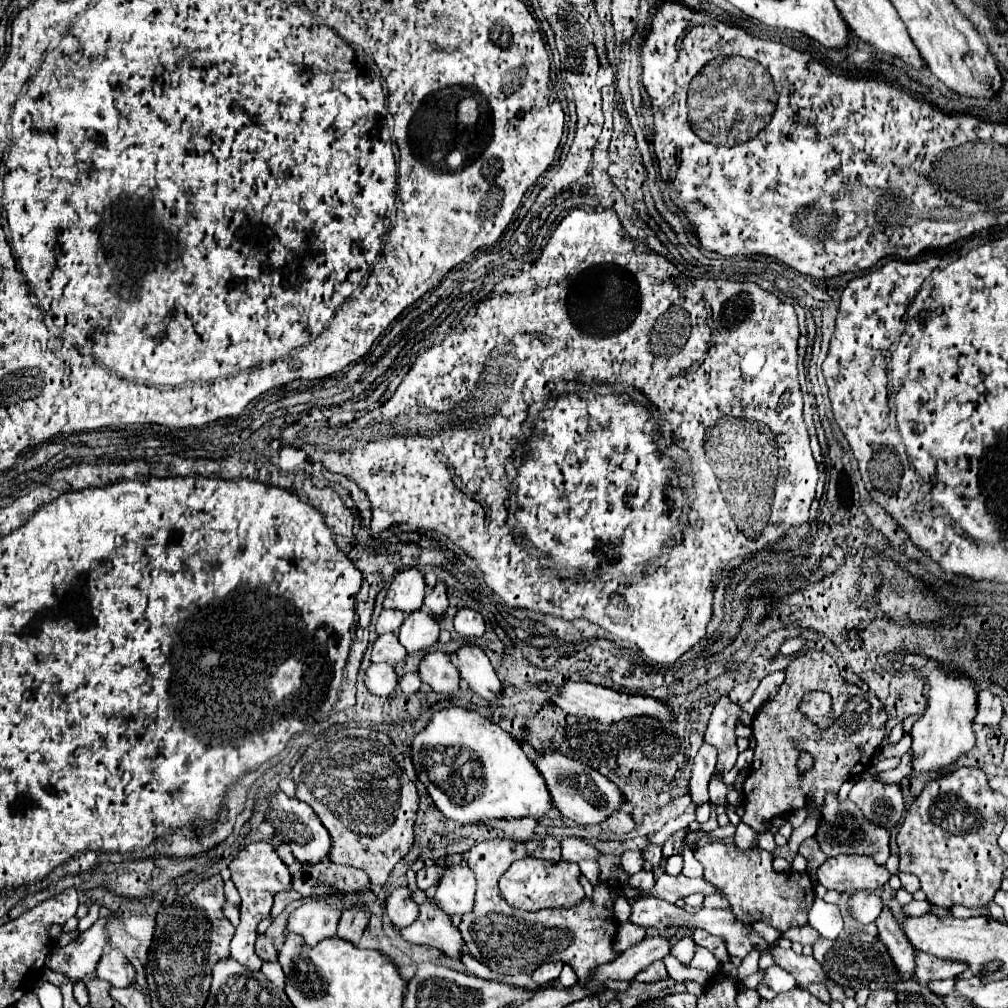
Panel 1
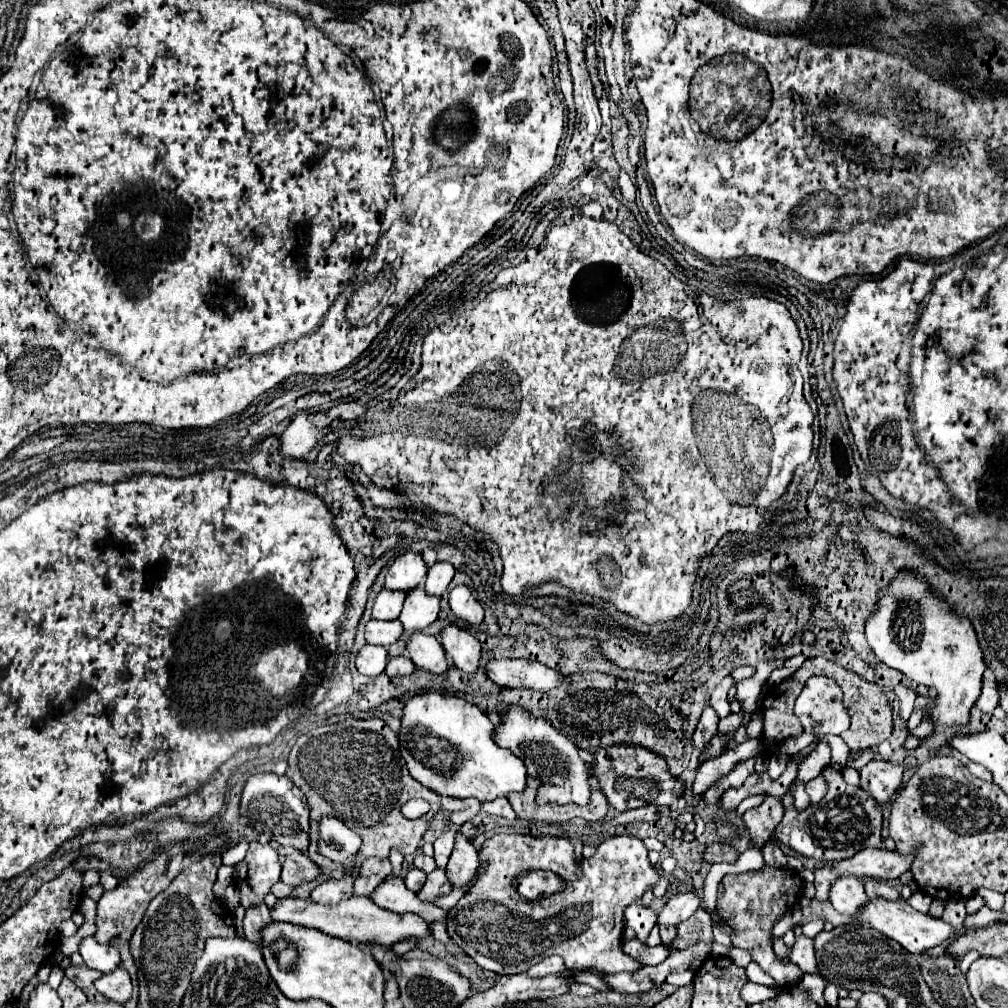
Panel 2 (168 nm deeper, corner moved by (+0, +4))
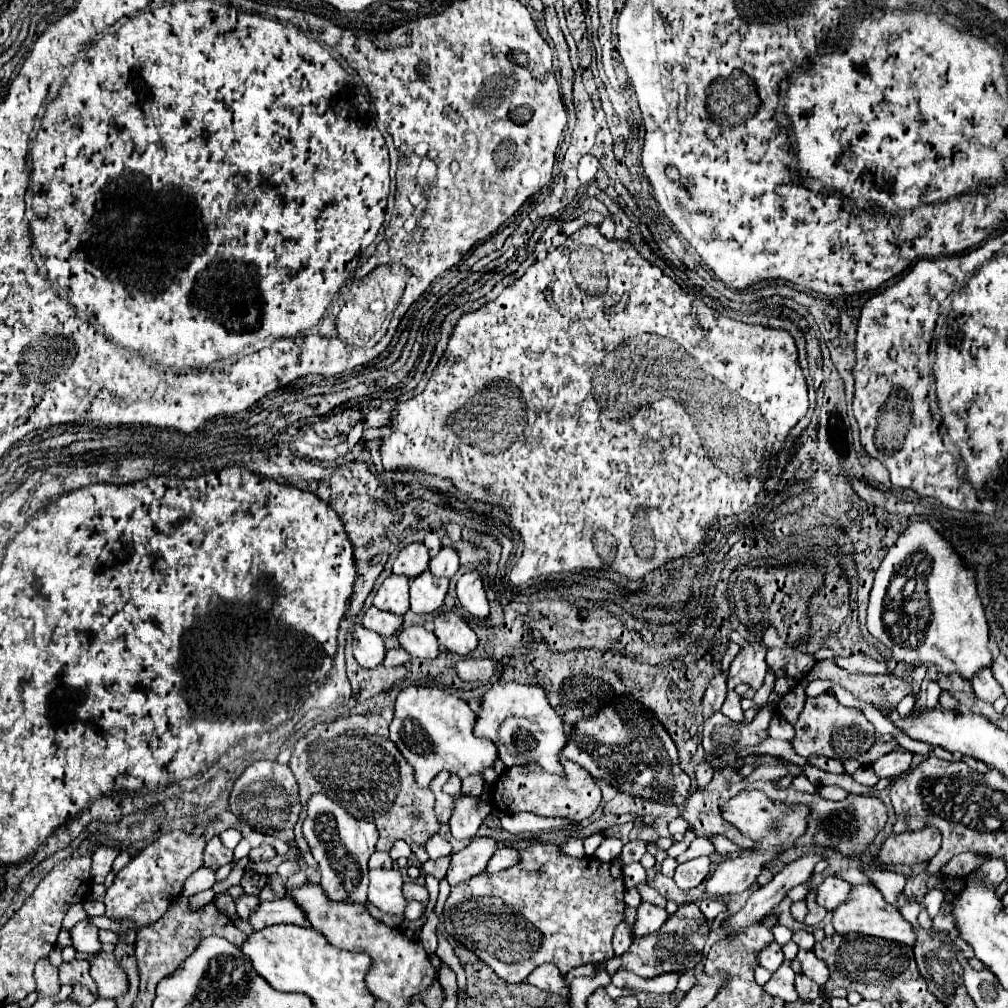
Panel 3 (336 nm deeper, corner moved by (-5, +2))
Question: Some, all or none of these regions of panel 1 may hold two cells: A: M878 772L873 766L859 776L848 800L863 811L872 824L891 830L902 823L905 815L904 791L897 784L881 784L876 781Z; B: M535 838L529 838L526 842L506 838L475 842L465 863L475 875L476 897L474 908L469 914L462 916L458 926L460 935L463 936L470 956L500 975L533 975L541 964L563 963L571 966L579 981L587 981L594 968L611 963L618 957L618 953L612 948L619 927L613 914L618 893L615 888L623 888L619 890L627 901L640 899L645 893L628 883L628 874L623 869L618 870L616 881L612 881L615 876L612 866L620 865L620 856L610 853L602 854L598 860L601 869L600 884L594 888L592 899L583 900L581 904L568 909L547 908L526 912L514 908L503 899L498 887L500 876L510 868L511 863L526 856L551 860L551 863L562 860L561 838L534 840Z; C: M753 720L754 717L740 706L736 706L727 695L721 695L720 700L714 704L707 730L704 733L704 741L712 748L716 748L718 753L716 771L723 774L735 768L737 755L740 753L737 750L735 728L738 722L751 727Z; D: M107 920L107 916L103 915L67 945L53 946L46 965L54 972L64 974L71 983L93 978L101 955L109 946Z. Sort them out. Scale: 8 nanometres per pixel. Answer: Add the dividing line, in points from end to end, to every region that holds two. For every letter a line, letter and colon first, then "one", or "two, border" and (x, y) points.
A: one
B: one
C: one
D: one

